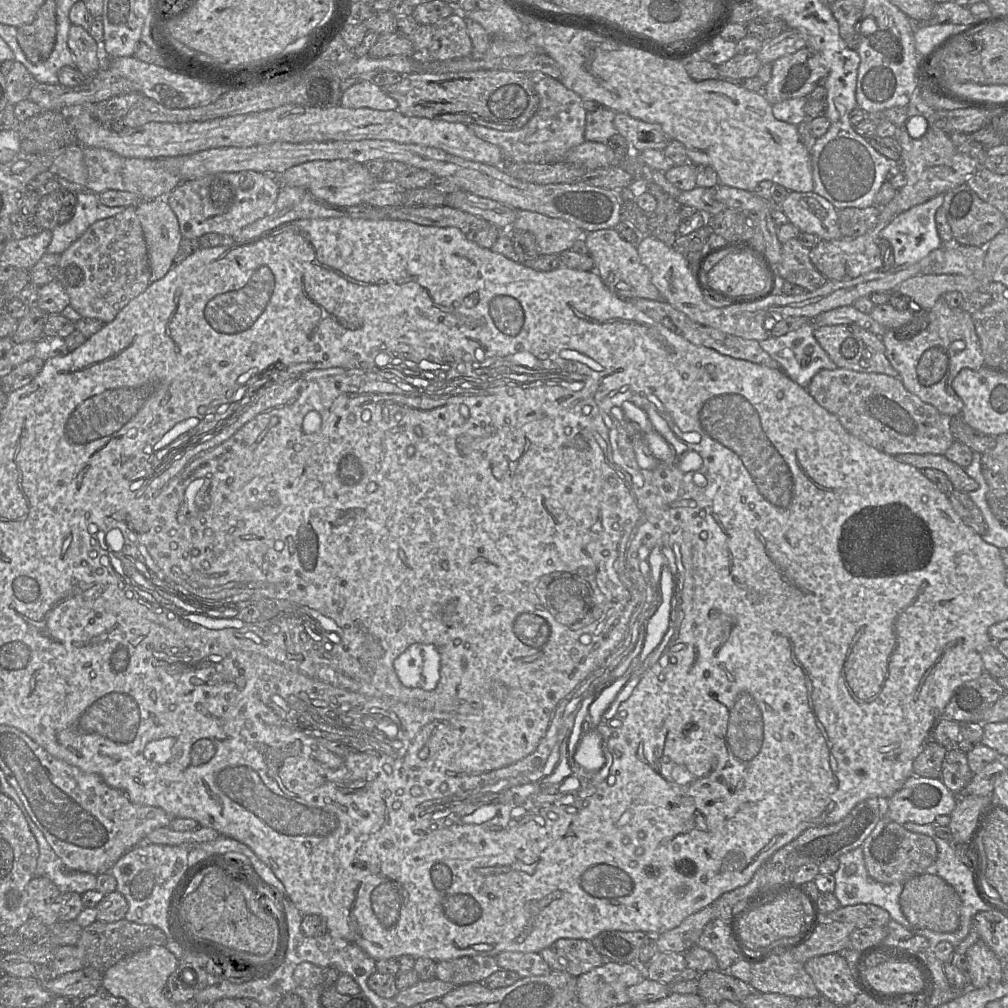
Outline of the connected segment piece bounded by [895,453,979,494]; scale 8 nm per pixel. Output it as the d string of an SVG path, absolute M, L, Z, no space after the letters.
M906 453L895 457L898 461L912 465L919 470L933 468L942 471L947 475L955 490L968 494L979 487L979 484L962 467L949 460L945 455Z

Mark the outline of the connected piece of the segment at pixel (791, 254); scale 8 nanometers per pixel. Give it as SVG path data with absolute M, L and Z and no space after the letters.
M797 238L782 244L778 275L807 291L814 291L828 281L811 262L810 249L801 245Z

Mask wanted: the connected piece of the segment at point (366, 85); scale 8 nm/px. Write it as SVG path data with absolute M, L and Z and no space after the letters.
M363 80L342 93L341 103L346 108L371 108L374 110L397 110L398 102L389 97L372 80Z

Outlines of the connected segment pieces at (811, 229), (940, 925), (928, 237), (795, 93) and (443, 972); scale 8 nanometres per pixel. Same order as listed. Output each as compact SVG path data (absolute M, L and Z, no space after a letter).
M790 191L781 205L788 221L800 231L817 235L820 240L842 238L837 209L827 199L811 192Z
M921 874L904 882L899 904L907 920L916 928L950 933L959 928L961 899L956 890L937 875Z
M940 194L923 204L914 206L901 213L880 232L880 238L888 240L893 248L895 266L916 263L933 250L943 246L936 229L935 215L937 210L943 205L944 195Z
M803 47L772 62L772 74L763 94L773 105L793 98L808 98L818 86L824 86L829 75L822 55Z
M463 956L436 962L436 977L456 987L483 982L500 968L493 956Z

